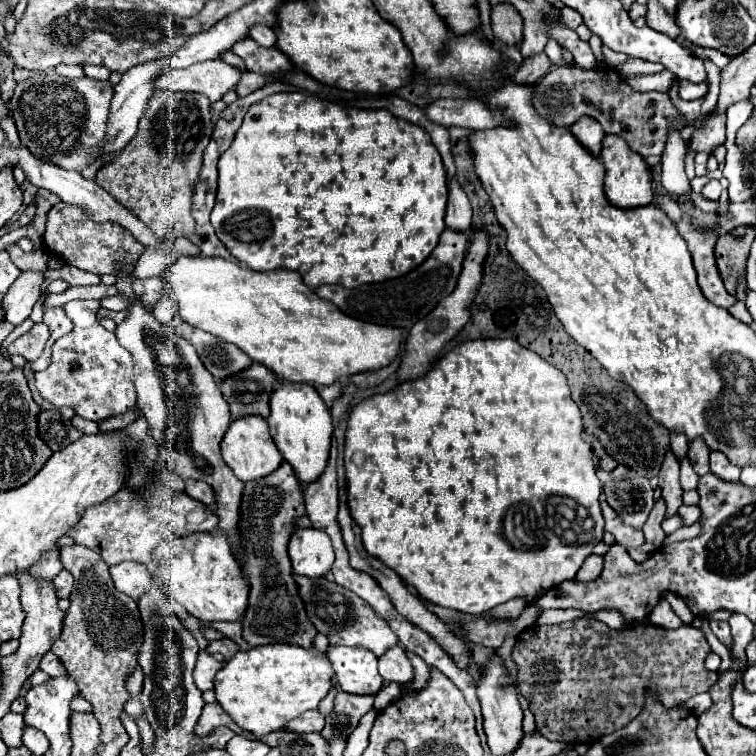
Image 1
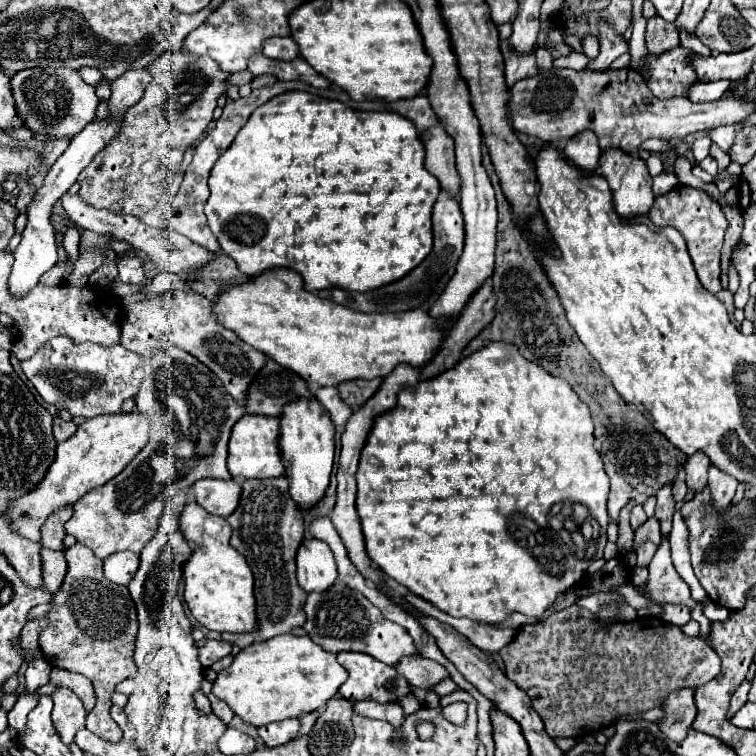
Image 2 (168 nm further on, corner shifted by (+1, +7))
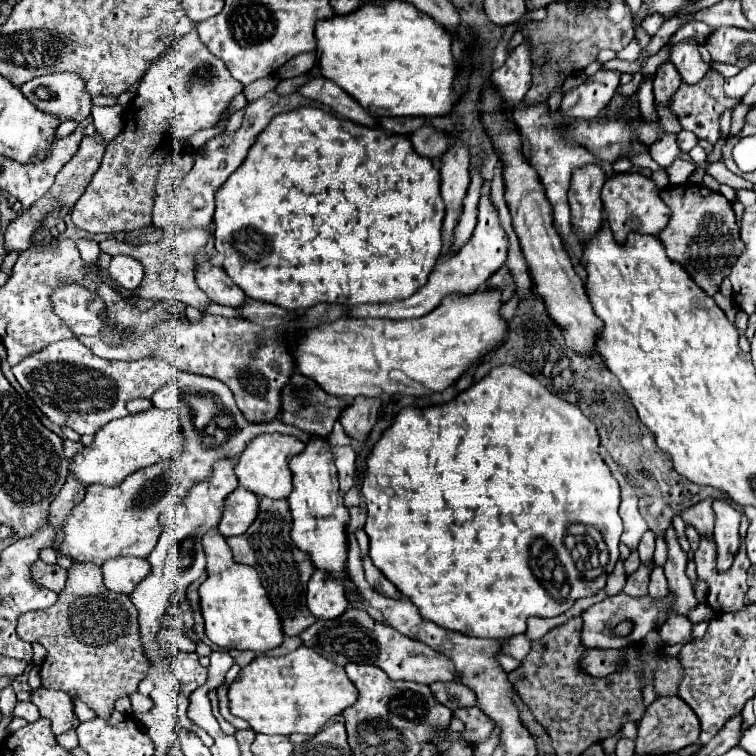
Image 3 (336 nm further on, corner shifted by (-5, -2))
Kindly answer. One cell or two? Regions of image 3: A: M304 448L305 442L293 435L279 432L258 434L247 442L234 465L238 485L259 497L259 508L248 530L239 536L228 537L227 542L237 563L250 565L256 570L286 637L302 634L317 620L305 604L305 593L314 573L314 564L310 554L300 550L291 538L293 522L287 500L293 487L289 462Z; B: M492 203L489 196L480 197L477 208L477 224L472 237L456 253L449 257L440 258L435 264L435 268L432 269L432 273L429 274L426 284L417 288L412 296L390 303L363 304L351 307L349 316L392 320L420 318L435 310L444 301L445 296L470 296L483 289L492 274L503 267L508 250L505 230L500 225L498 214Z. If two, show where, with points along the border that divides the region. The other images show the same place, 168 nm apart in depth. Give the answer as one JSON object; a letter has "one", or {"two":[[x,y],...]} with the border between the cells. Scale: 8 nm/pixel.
{"A":{"two":[[259,499],[262,496],[283,497],[286,499]]},"B":"one"}

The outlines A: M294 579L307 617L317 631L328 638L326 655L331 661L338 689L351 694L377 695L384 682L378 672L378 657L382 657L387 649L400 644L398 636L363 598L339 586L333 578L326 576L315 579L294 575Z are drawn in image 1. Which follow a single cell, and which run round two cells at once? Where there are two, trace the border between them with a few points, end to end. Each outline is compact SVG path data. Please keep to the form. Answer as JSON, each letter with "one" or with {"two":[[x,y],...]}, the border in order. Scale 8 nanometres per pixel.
{"A":{"two":[[329,645],[362,645],[378,656]]}}

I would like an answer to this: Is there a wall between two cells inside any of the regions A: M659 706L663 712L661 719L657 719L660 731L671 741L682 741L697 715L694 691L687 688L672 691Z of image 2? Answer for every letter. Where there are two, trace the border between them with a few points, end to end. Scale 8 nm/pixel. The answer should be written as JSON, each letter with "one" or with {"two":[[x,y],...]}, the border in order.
{"A":"one"}

